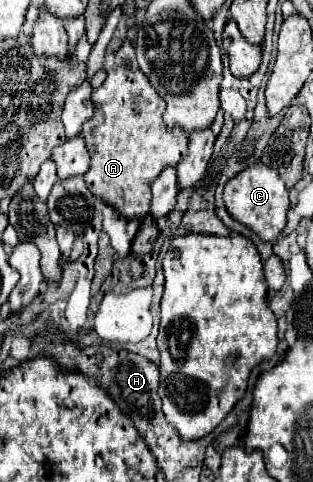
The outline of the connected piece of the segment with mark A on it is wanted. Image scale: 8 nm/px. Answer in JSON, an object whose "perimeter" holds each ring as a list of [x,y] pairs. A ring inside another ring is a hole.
{"perimeter":[[[125,39],[123,45],[115,51],[115,61],[107,69],[107,79],[101,87],[93,89],[91,103],[95,107],[95,115],[83,125],[83,139],[87,141],[87,149],[91,153],[91,167],[85,173],[85,183],[91,189],[91,193],[101,197],[111,207],[119,209],[123,217],[143,219],[149,213],[151,205],[151,183],[165,167],[177,165],[181,161],[183,153],[187,153],[189,135],[183,133],[181,127],[165,125],[163,121],[165,105],[155,87],[147,81],[145,73],[141,73],[135,59],[135,49],[129,39]]]}

